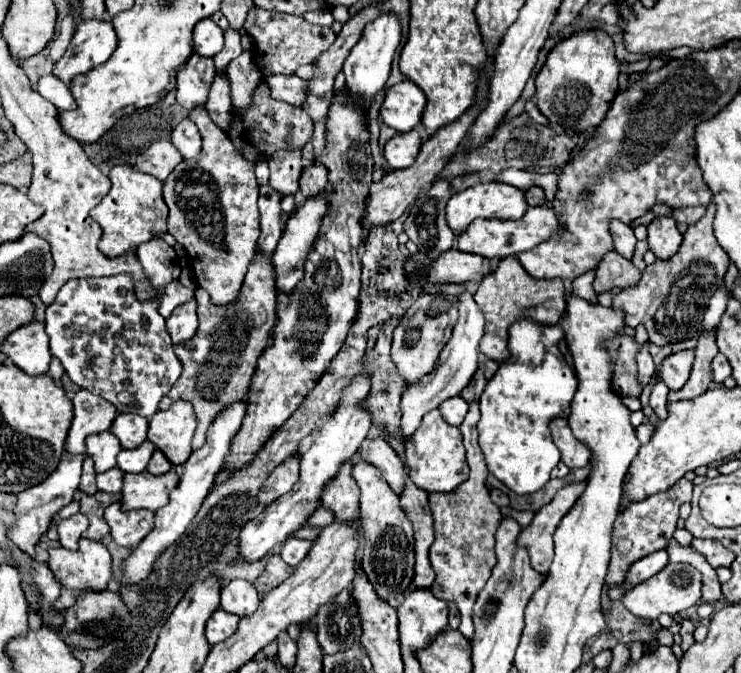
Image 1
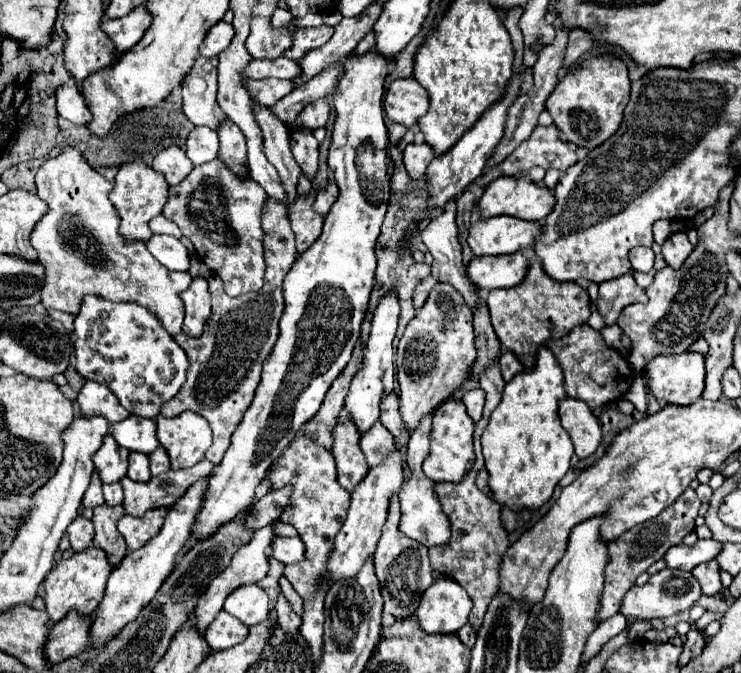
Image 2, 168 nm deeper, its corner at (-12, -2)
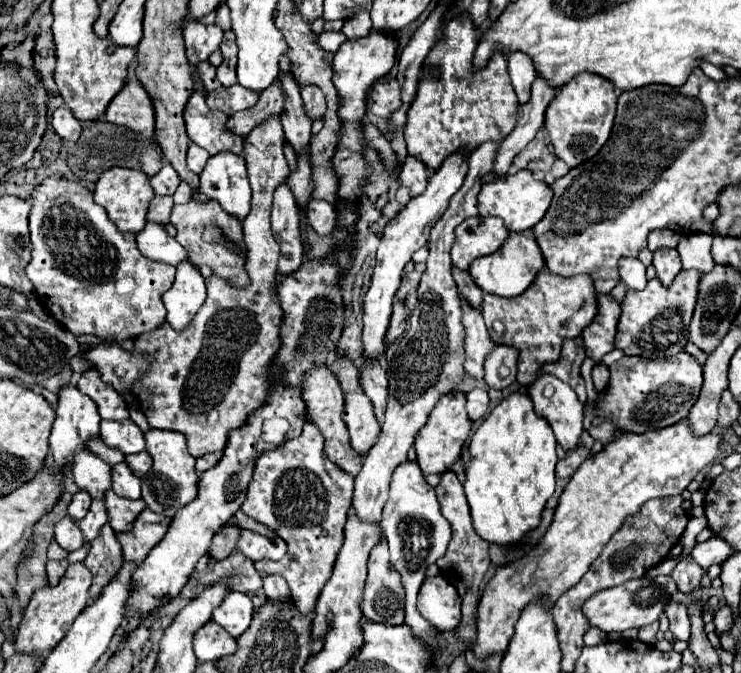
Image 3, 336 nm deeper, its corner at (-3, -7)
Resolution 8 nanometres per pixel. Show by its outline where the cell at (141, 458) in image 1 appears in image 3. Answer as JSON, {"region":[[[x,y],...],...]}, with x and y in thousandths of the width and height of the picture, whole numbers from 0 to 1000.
{"region":[[[158,688],[152,694],[152,730],[171,741],[188,741],[190,738],[190,712],[174,697],[174,691]]]}

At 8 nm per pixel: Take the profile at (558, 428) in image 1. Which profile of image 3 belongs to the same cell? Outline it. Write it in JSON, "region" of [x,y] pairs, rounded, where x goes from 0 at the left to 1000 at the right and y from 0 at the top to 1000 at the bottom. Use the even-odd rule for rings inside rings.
{"region":[[[730,557],[719,572],[714,572],[711,584],[719,596],[722,614],[741,626],[752,649],[752,658],[762,670],[779,667],[789,634],[787,634],[787,599],[781,599],[776,581],[765,569],[754,566],[752,560]],[[738,569],[744,569],[749,578],[744,590],[733,587]]]}

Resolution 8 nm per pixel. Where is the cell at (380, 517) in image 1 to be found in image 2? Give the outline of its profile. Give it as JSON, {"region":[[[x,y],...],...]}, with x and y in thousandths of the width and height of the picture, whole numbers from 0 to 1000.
{"region":[[[532,737],[529,749],[526,749],[524,773],[521,773],[521,779],[516,785],[516,796],[510,802],[510,814],[505,820],[505,841],[507,841],[507,856],[510,856],[513,874],[516,874],[518,909],[543,921],[543,918],[559,915],[559,909],[567,897],[567,886],[586,865],[586,859],[583,859],[583,844],[578,835],[578,814],[570,811],[567,805],[553,802],[551,796],[540,793],[537,776],[540,776],[540,749],[537,749],[537,740]]]}

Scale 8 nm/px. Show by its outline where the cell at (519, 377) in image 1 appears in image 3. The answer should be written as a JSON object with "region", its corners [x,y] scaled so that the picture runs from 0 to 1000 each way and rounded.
{"region":[[[690,584],[682,590],[649,629],[649,634],[638,643],[633,655],[636,688],[628,697],[628,736],[636,753],[638,783],[641,789],[660,807],[695,807],[700,804],[714,786],[727,780],[730,759],[738,741],[749,730],[749,691],[752,691],[752,652],[746,646],[744,632],[719,611],[719,599],[711,584]]]}

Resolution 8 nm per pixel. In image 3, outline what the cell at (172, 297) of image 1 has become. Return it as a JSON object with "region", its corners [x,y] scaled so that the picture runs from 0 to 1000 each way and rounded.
{"region":[[[69,260],[69,263],[61,263],[42,287],[42,319],[39,319],[39,340],[42,340],[42,364],[45,364],[45,373],[42,373],[42,391],[36,394],[36,412],[42,415],[45,426],[47,426],[47,438],[50,444],[58,447],[58,456],[85,483],[90,486],[99,498],[128,498],[134,504],[182,504],[193,495],[201,495],[201,492],[209,492],[215,483],[223,480],[223,471],[225,471],[225,459],[217,447],[217,438],[223,432],[231,429],[233,423],[233,415],[236,415],[236,397],[231,394],[220,394],[220,391],[212,391],[212,388],[198,388],[198,382],[193,382],[185,370],[185,361],[182,361],[182,349],[179,346],[163,346],[155,340],[155,334],[150,334],[150,325],[144,322],[142,311],[136,305],[131,305],[126,299],[126,287],[112,278],[109,272],[104,269],[93,269],[88,263],[80,263],[80,260]]]}

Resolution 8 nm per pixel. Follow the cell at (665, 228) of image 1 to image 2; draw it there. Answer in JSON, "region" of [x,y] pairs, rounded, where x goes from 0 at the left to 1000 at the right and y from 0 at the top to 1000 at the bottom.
{"region":[[[923,345],[907,348],[893,366],[893,380],[896,380],[899,392],[910,401],[915,401],[920,395],[920,389],[928,383],[931,374],[934,374],[934,363],[928,360],[928,351]]]}

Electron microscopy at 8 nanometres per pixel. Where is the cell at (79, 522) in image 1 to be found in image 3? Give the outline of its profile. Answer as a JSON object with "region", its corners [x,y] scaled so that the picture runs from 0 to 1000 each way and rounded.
{"region":[[[88,768],[74,780],[74,804],[88,819],[101,819],[112,810],[112,792],[104,783],[104,777],[96,774],[96,768]]]}

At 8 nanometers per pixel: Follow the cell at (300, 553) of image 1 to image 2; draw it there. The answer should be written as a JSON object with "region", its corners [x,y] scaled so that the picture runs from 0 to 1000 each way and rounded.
{"region":[[[372,796],[372,802],[367,802],[367,826],[383,838],[402,835],[410,829],[410,808],[405,799]]]}

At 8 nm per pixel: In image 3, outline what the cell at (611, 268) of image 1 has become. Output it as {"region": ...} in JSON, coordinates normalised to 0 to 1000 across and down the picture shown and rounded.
{"region":[[[819,435],[806,438],[806,468],[798,483],[784,495],[792,530],[811,539],[811,530],[827,522],[827,504],[833,495],[833,474],[838,471],[838,453]]]}

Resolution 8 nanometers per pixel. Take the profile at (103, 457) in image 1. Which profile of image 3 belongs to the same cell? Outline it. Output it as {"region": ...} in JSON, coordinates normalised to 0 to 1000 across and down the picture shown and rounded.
{"region":[[[107,670],[96,691],[101,718],[107,727],[120,730],[126,741],[136,741],[144,727],[150,727],[150,691],[123,670]]]}

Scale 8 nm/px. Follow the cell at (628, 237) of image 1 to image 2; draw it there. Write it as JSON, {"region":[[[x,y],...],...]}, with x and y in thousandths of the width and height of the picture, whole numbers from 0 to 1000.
{"region":[[[872,366],[853,368],[850,392],[861,404],[877,404],[880,395],[883,395],[883,374],[880,374],[880,368],[872,368]]]}

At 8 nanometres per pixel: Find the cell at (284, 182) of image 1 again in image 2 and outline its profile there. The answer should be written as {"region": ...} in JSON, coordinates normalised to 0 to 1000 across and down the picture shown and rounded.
{"region":[[[413,190],[394,196],[391,220],[394,220],[394,229],[397,229],[402,247],[408,250],[408,256],[416,264],[424,264],[424,259],[429,253],[429,208],[424,205],[424,199],[416,196]]]}

